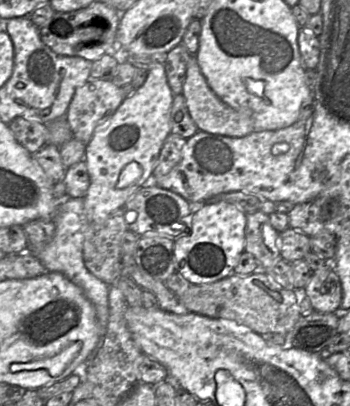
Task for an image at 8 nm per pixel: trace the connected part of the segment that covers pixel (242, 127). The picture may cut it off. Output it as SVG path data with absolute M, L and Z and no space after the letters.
M191 55L189 60L182 94L186 100L189 114L195 122L198 130L211 134L237 138L255 132L251 120L246 115L240 114L231 108L212 91L201 72L195 55Z

